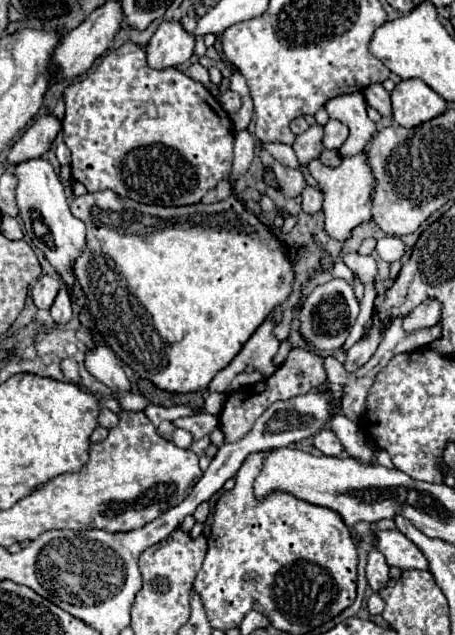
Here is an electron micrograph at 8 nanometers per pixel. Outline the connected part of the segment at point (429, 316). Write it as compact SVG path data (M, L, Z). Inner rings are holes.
M427 300L427 304L421 304L413 308L405 318L403 318L403 330L405 332L415 332L421 328L431 328L439 320L439 302L437 300Z

